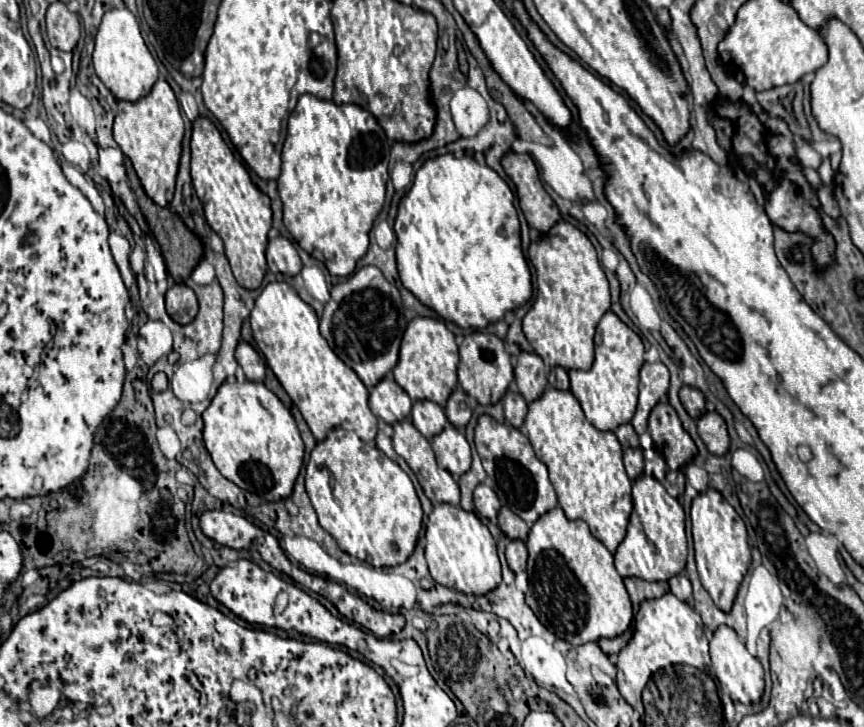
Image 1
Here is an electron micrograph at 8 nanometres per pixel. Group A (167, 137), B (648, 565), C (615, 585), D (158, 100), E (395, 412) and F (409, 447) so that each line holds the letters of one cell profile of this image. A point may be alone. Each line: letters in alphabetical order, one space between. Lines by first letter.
A D
B
C
E
F

